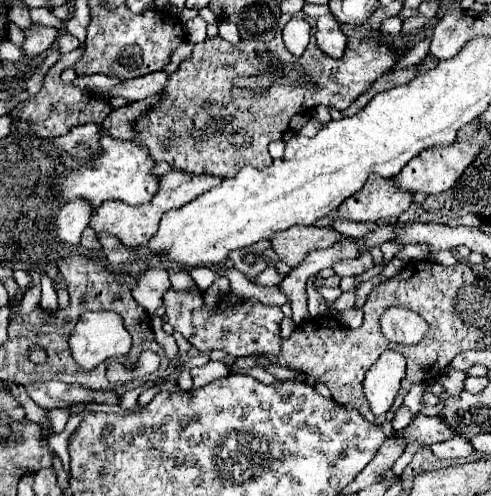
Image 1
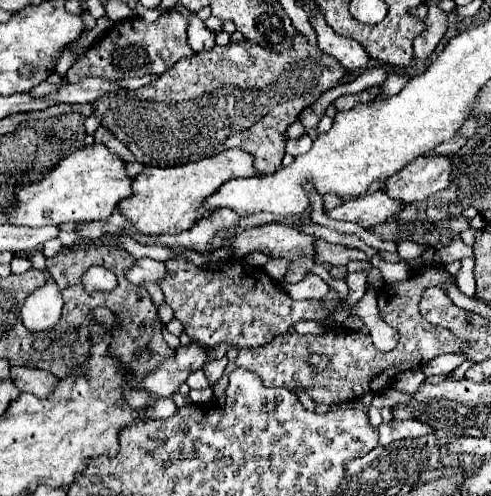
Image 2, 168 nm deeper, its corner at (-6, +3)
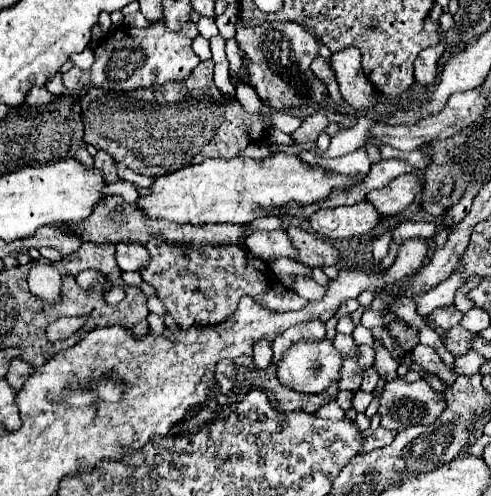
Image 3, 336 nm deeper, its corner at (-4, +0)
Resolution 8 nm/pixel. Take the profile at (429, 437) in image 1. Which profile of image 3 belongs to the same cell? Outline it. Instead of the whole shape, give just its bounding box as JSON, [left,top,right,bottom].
[362,428,396,452]

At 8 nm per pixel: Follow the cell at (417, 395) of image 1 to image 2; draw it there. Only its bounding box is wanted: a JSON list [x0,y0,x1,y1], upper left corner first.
[394,369,424,393]

